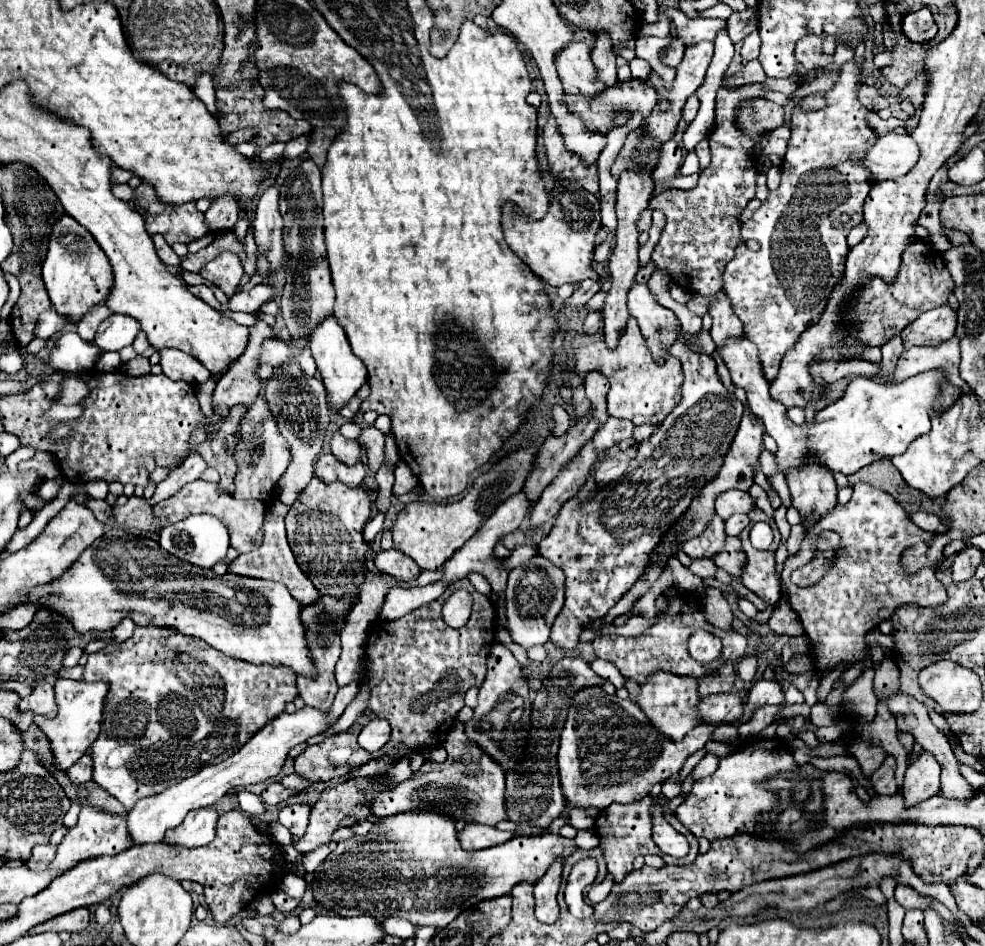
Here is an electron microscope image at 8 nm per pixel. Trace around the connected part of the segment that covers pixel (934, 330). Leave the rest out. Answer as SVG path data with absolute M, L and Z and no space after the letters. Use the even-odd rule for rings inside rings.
M948 303L922 313L916 323L910 323L902 331L904 347L910 345L940 345L954 337L956 331L956 309Z

